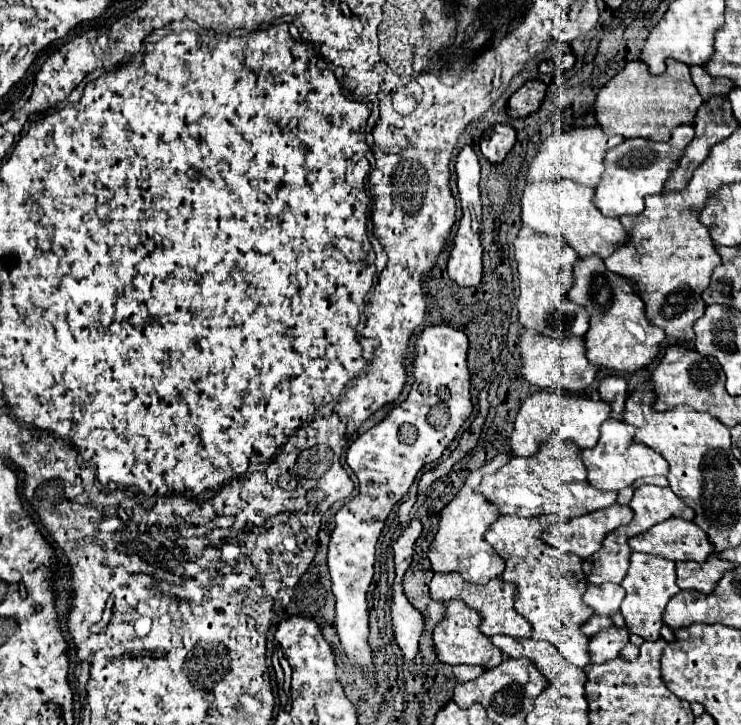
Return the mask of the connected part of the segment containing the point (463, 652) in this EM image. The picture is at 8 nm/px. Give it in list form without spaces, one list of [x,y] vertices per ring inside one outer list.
[[[450,600],[446,604],[446,620],[434,628],[434,648],[436,648],[438,660],[450,666],[454,664],[482,664],[486,668],[498,666],[502,662],[502,652],[498,646],[490,642],[486,634],[482,634],[480,622],[482,618],[476,610],[472,610],[460,600]]]

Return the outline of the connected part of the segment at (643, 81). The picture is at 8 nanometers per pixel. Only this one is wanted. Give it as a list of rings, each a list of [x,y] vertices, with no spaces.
[[[642,60],[628,62],[622,72],[618,72],[596,98],[596,120],[604,130],[620,134],[624,138],[650,138],[650,140],[670,140],[672,130],[680,124],[694,124],[696,110],[702,104],[702,96],[690,78],[690,68],[676,60],[666,60],[666,72],[654,76],[648,72]]]

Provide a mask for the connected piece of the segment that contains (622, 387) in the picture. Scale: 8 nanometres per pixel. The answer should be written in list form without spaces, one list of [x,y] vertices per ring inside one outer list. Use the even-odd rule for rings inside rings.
[[[608,374],[600,380],[600,398],[612,402],[612,418],[620,418],[620,412],[624,410],[624,402],[626,402],[626,380],[618,374]]]

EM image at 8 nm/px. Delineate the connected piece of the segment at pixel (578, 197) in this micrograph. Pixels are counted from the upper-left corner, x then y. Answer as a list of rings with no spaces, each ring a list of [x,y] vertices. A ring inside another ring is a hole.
[[[570,180],[530,182],[522,192],[522,224],[534,232],[564,238],[578,256],[600,254],[602,258],[608,258],[608,254],[612,254],[628,234],[624,234],[624,226],[618,218],[608,218],[596,210],[592,194],[594,188],[580,186]]]

